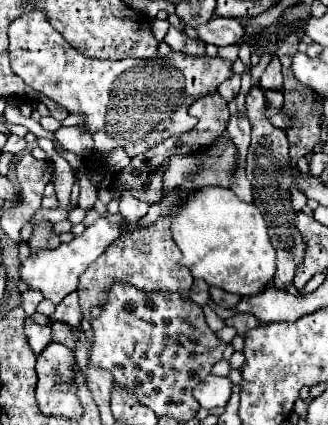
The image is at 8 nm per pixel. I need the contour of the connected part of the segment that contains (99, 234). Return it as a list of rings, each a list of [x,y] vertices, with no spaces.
[[[101,218],[93,226],[89,226],[85,234],[75,236],[69,244],[59,244],[53,250],[39,250],[37,254],[29,256],[19,268],[19,278],[31,290],[39,290],[43,298],[51,300],[53,304],[59,304],[67,294],[71,294],[77,288],[79,276],[87,270],[87,266],[95,262],[105,252],[105,248],[117,238],[119,238],[119,224],[111,224],[105,218]]]

